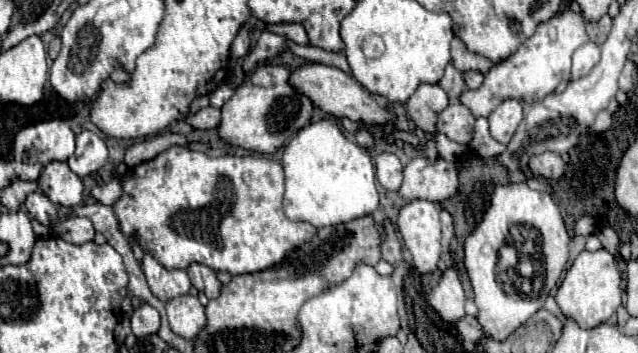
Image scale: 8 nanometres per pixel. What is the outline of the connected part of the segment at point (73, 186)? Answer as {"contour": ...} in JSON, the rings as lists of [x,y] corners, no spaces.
{"contour":[[[63,161],[47,163],[37,179],[39,189],[57,205],[73,207],[83,199],[83,183]]]}

